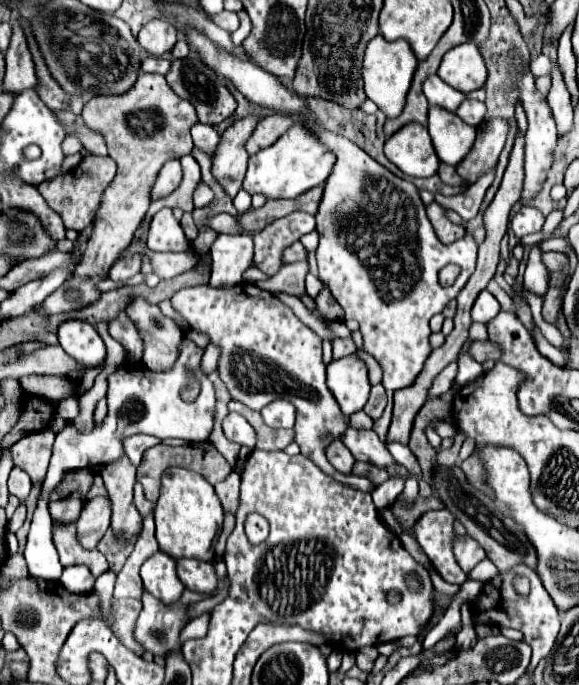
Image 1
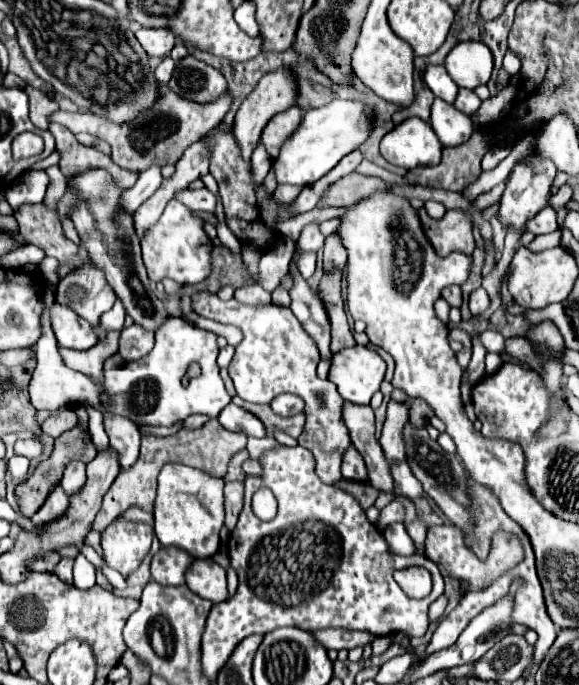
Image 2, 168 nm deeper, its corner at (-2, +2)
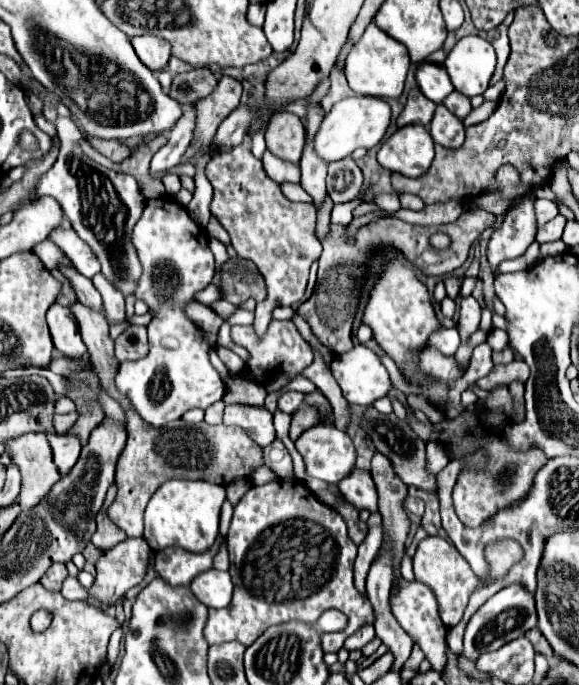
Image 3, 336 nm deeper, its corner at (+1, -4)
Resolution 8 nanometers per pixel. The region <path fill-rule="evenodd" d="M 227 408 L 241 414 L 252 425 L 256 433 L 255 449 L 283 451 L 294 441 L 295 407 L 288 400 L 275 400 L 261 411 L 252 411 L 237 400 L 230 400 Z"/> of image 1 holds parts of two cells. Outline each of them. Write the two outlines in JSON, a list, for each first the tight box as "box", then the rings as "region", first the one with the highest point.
[{"box":[259,399,295,429],"region":[[[278,399],[259,411],[263,422],[269,429],[293,429],[295,424],[295,407],[285,399]]]},{"box":[227,400,294,452],"region":[[[230,400],[227,404],[229,412],[241,414],[249,424],[252,425],[256,433],[255,449],[268,452],[283,451],[285,446],[294,441],[293,429],[273,430],[269,429],[263,422],[259,411],[252,411],[237,400]]]}]

